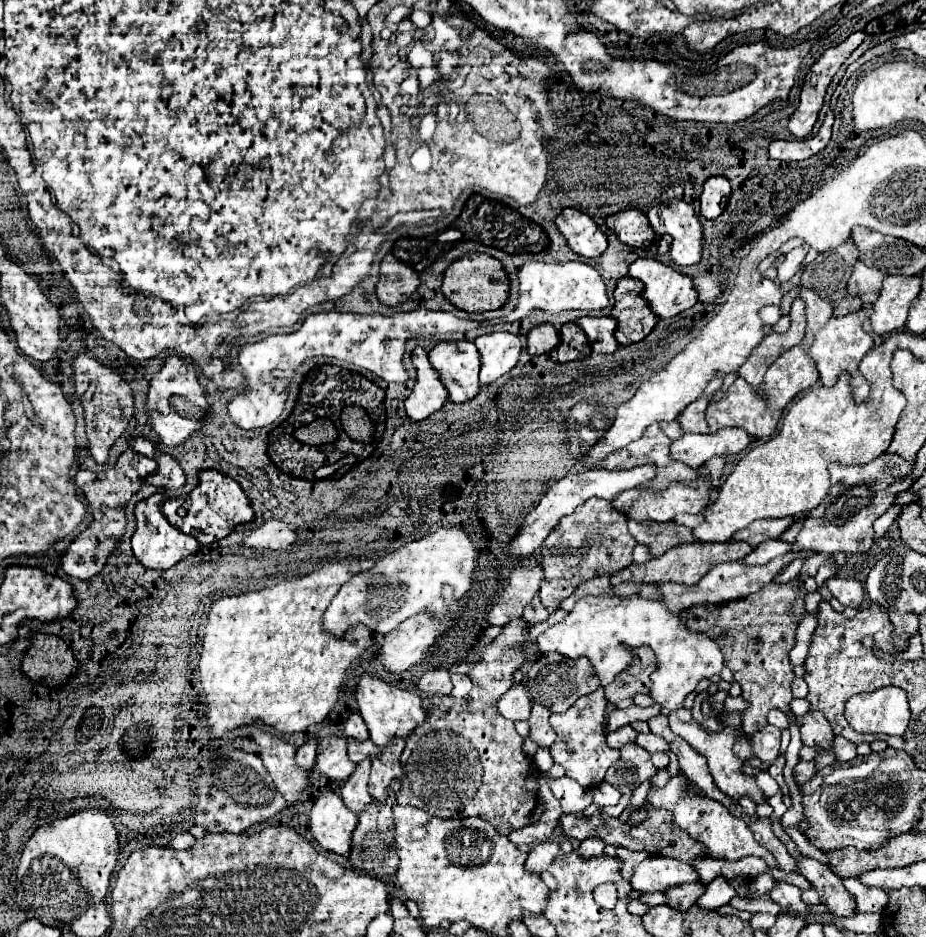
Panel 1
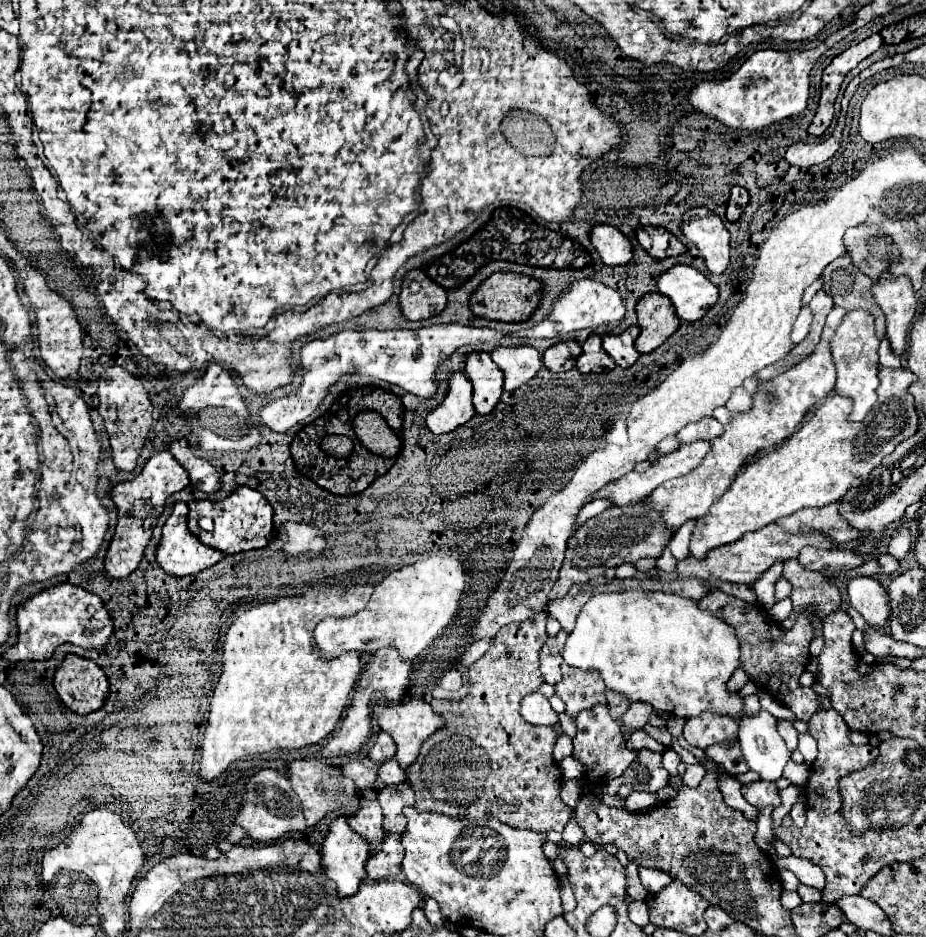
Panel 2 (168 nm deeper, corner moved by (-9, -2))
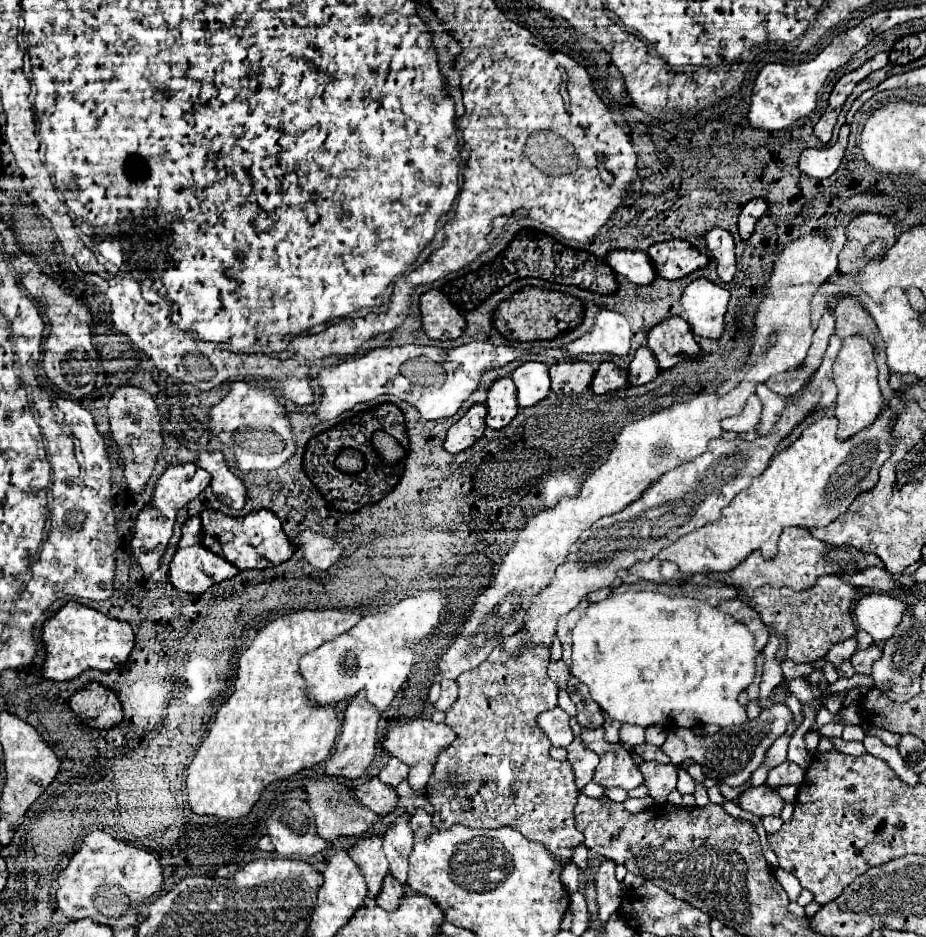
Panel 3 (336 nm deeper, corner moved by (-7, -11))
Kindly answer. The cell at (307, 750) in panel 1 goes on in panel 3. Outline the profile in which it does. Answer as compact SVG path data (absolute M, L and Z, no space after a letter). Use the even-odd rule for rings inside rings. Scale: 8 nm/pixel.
M360 690L348 704L344 712L344 724L340 738L336 742L334 754L326 762L326 774L330 776L346 776L346 778L360 778L368 764L376 756L376 726L380 720L380 710L366 700L366 692Z

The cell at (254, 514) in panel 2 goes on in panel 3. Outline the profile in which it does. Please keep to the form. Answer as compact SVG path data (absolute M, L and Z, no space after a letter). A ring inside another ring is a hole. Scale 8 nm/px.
M204 510L200 514L202 520L202 544L232 562L240 570L250 570L250 568L270 568L286 562L294 546L288 542L286 534L280 528L280 520L270 512L270 510L254 510L242 518L232 518L216 510ZM214 536L218 540L214 540Z

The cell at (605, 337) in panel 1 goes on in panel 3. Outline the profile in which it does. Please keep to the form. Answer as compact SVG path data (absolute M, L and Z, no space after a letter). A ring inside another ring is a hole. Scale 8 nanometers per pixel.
M640 346L628 364L628 382L632 386L640 386L654 380L658 372L660 370L658 362L654 360L654 354L646 346Z

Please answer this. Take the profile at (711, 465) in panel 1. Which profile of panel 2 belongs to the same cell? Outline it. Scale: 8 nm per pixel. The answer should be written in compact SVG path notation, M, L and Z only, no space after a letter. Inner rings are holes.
M834 307L826 319L822 339L820 339L816 351L808 359L804 359L802 363L792 367L790 371L786 371L770 381L760 381L756 375L748 377L744 381L744 389L748 393L752 393L752 397L754 397L754 407L750 411L732 413L726 407L718 407L714 411L714 417L724 425L724 435L710 443L712 449L702 459L702 465L696 467L696 471L690 471L688 475L682 475L682 477L662 483L658 489L654 489L650 493L648 507L662 511L668 527L678 529L688 519L704 517L708 513L708 509L712 507L712 503L728 491L736 473L740 471L740 467L746 463L746 459L750 455L754 455L760 449L772 449L770 445L778 445L780 441L790 437L796 431L798 423L802 423L806 413L816 403L820 403L826 395L830 395L834 391L836 369L832 363L832 355L830 355L830 339L834 335L836 327L842 323L842 317L844 317L844 309Z

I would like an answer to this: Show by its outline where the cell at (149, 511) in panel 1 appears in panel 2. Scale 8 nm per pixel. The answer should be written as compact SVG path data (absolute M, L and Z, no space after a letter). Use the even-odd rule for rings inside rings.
M176 503L172 515L168 517L168 521L162 529L160 547L156 551L156 561L160 563L160 567L172 577L186 577L186 575L196 575L202 569L216 565L220 559L224 559L222 551L216 551L216 549L200 543L196 539L196 535L192 535L188 531L188 505L186 503Z

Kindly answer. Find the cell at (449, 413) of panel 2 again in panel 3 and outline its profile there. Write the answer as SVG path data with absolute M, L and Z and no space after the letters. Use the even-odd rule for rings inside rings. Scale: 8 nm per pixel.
M472 404L468 408L468 412L456 422L450 426L450 430L446 432L446 438L444 438L444 448L452 454L468 448L474 444L476 438L480 438L484 434L484 428L486 428L486 406L484 404Z

